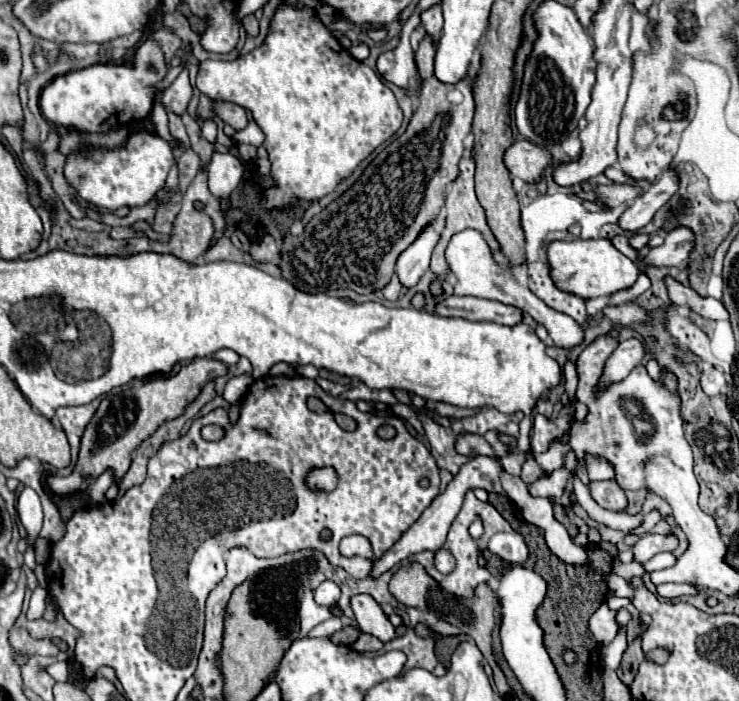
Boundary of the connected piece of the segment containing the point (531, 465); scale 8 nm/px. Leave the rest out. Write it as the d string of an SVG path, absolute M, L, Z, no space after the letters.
M528 457L528 459L522 463L520 479L522 479L526 485L530 485L530 483L534 483L538 477L542 477L542 469L538 467L538 463L534 463L534 459Z

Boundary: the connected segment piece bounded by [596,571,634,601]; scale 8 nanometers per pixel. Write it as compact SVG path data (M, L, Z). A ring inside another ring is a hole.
M596 571L598 575L600 575L600 579L608 585L608 589L610 589L610 593L614 593L616 597L626 597L626 599L634 599L634 591L628 587L628 583L622 579L622 577L618 577L618 575L612 575L612 573L602 573L602 571Z

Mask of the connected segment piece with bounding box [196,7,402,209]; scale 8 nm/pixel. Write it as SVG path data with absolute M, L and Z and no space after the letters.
M280 7L272 19L264 45L252 53L242 55L236 61L202 61L196 87L214 101L238 103L246 111L252 111L252 119L264 131L264 147L272 163L272 177L278 181L278 185L268 189L262 197L266 209L288 207L294 205L296 199L320 199L332 193L362 159L390 139L402 125L402 111L394 93L370 67L352 59L330 35L330 29L316 19L316 13L306 7Z

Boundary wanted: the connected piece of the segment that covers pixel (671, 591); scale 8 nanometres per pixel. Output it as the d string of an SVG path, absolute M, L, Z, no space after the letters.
M664 583L656 587L656 595L662 599L674 599L674 597L682 597L682 595L694 595L696 589L692 585L676 585L676 583Z

